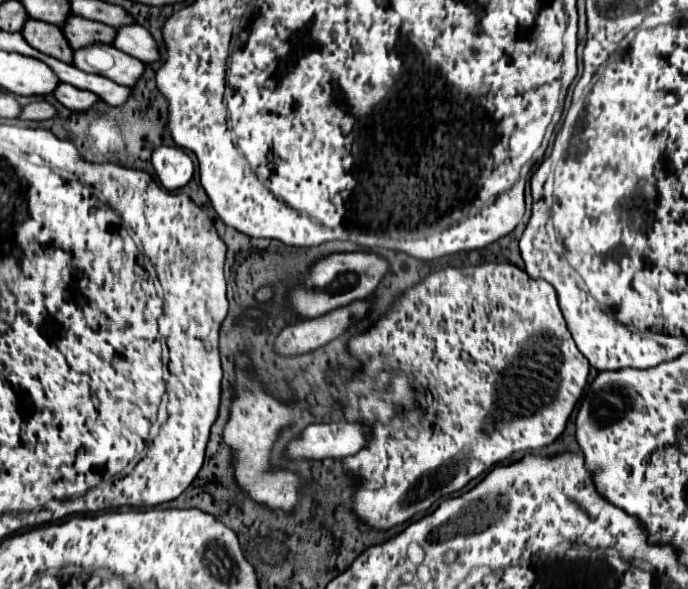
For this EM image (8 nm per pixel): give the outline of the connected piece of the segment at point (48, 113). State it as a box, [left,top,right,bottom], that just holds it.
[18,101,54,121]

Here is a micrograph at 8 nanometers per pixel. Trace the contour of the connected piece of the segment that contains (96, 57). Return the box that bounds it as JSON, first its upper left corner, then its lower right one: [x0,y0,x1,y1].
[72,43,144,87]

